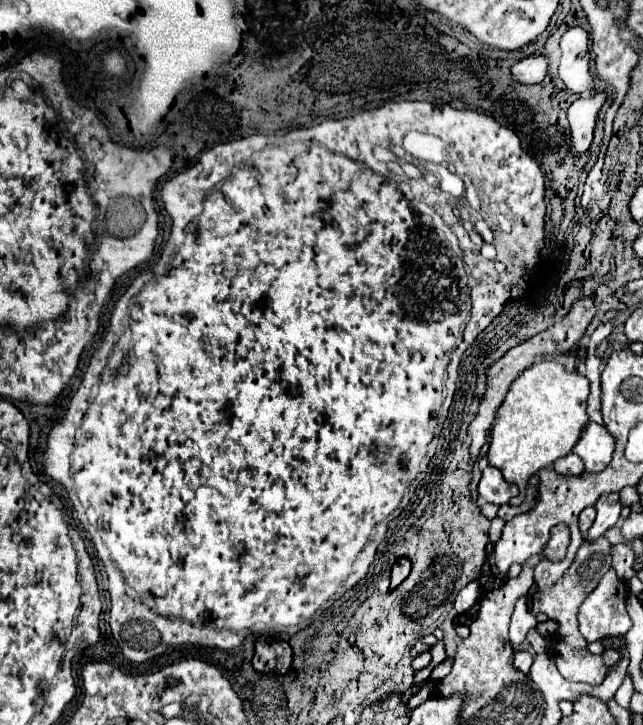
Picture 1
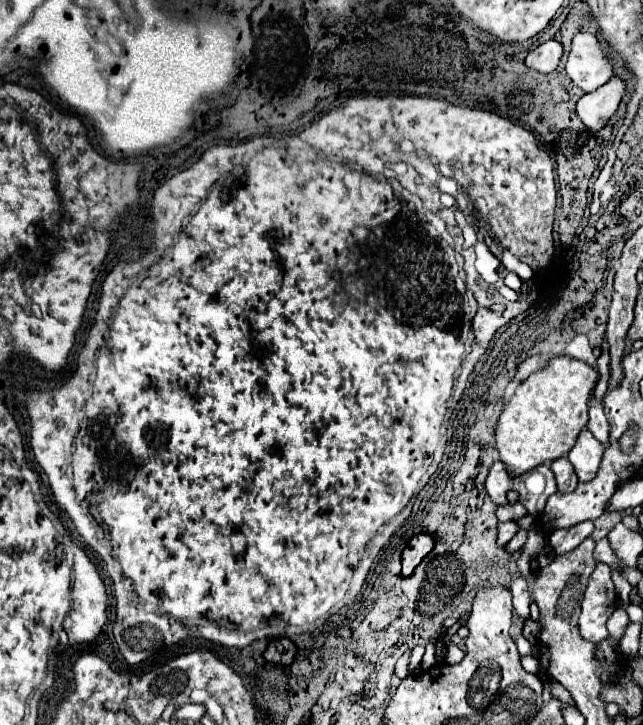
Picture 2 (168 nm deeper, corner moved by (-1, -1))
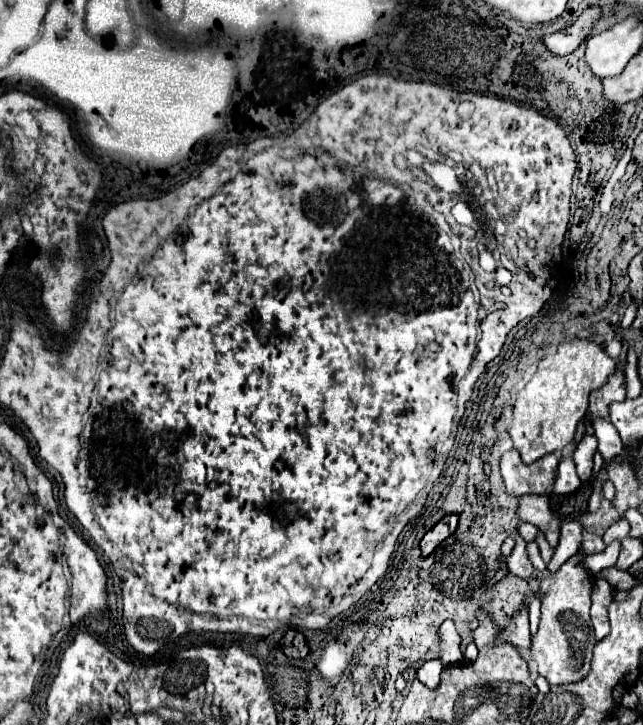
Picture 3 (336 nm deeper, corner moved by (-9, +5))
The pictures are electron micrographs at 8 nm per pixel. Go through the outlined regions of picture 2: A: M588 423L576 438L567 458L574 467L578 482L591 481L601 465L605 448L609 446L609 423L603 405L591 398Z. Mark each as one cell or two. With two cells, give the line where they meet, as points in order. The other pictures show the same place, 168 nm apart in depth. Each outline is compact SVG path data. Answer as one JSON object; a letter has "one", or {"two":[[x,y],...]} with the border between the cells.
{"A":{"two":[[585,428],[596,438],[604,448]]}}

